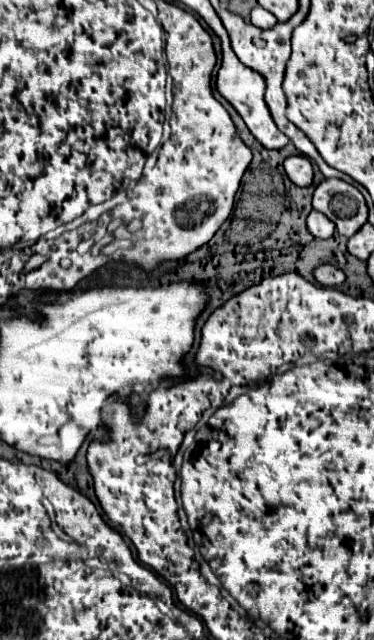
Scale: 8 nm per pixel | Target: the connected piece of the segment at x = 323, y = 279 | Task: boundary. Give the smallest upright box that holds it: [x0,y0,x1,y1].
[312,265,344,287]

